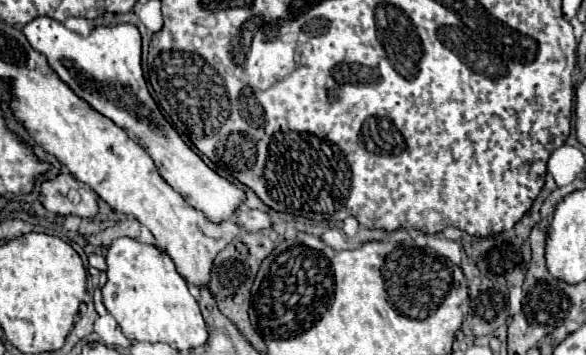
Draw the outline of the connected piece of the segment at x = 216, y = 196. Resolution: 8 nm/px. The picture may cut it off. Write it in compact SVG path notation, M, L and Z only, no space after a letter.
M35 18L23 28L29 44L47 58L47 64L55 74L93 110L113 120L127 132L129 138L137 140L149 156L153 156L157 170L163 180L177 190L185 200L205 214L207 220L221 224L235 216L239 206L245 202L245 192L211 170L197 152L193 152L175 128L163 118L159 106L147 90L147 82L141 70L141 34L133 24L97 26L89 36L71 32L53 18Z

